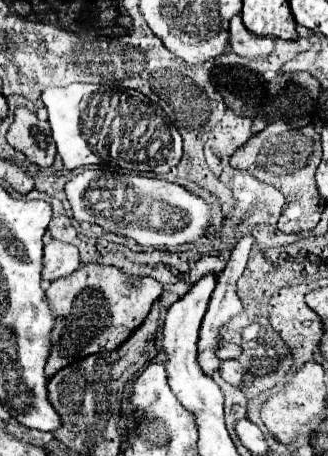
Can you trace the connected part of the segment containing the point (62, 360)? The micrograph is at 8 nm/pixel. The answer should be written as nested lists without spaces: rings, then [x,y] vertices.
[[[87,264],[69,274],[69,278],[51,282],[45,296],[55,316],[51,352],[45,364],[45,376],[49,380],[61,368],[85,356],[117,350],[143,324],[153,302],[161,296],[161,284],[155,278],[125,278],[115,266]]]

